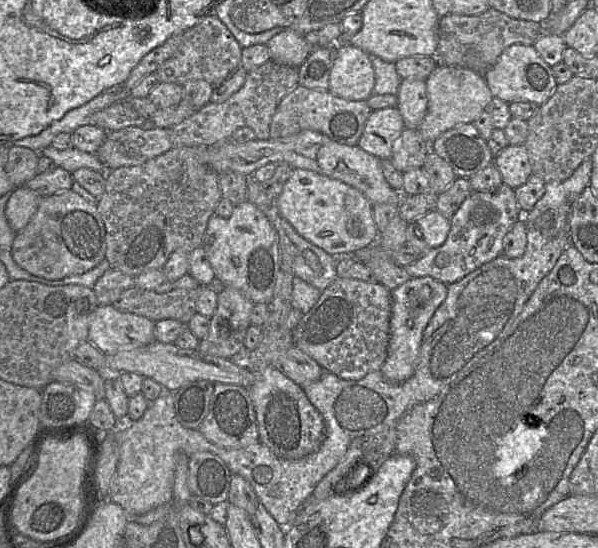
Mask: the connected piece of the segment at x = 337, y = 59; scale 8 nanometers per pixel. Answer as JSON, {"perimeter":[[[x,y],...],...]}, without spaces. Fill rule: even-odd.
{"perimeter":[[[350,43],[336,45],[329,91],[346,100],[366,101],[373,94],[374,85],[371,55]]]}

